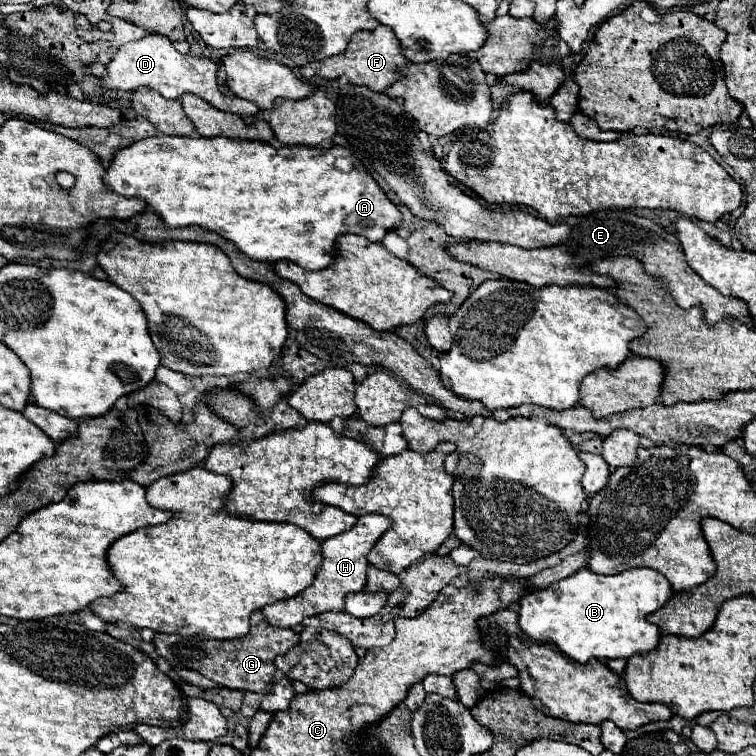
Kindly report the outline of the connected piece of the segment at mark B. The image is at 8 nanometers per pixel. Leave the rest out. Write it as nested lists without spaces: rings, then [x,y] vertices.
[[[582,568],[574,572],[572,576],[550,584],[548,588],[528,592],[520,598],[520,610],[518,610],[518,622],[526,636],[530,636],[536,642],[550,642],[556,644],[560,652],[564,652],[568,658],[576,660],[578,664],[586,664],[590,658],[608,660],[608,658],[630,658],[634,654],[642,654],[648,650],[654,650],[660,640],[660,630],[646,620],[648,614],[662,608],[666,600],[672,596],[670,582],[656,570],[648,568],[634,568],[624,570],[614,576],[602,576],[594,574],[588,568]]]

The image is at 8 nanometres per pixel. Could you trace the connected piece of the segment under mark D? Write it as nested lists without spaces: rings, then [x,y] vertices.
[[[148,34],[138,42],[128,42],[118,48],[112,62],[106,66],[108,74],[102,78],[102,86],[110,90],[136,90],[138,86],[150,86],[160,92],[164,98],[180,98],[182,94],[190,92],[206,100],[218,110],[240,114],[240,116],[254,116],[260,112],[258,104],[224,94],[218,86],[216,78],[216,62],[210,58],[196,58],[192,54],[178,54],[172,42],[164,34]]]

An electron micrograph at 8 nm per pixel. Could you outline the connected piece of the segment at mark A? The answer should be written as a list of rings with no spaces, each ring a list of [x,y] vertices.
[[[152,136],[146,140],[138,140],[126,148],[120,148],[114,156],[110,166],[104,172],[104,184],[124,198],[140,198],[144,200],[166,226],[180,228],[180,226],[202,226],[206,230],[212,230],[220,234],[222,238],[234,242],[240,252],[250,256],[258,262],[274,264],[278,260],[290,260],[306,270],[322,270],[332,262],[332,256],[336,252],[336,238],[340,234],[352,232],[360,234],[372,242],[380,242],[388,230],[394,230],[400,224],[400,212],[398,208],[388,200],[388,196],[380,190],[380,186],[374,182],[366,166],[348,150],[342,146],[330,146],[330,148],[308,148],[308,146],[272,146],[266,142],[248,142],[248,140],[230,140],[230,138],[184,138],[184,136]]]

